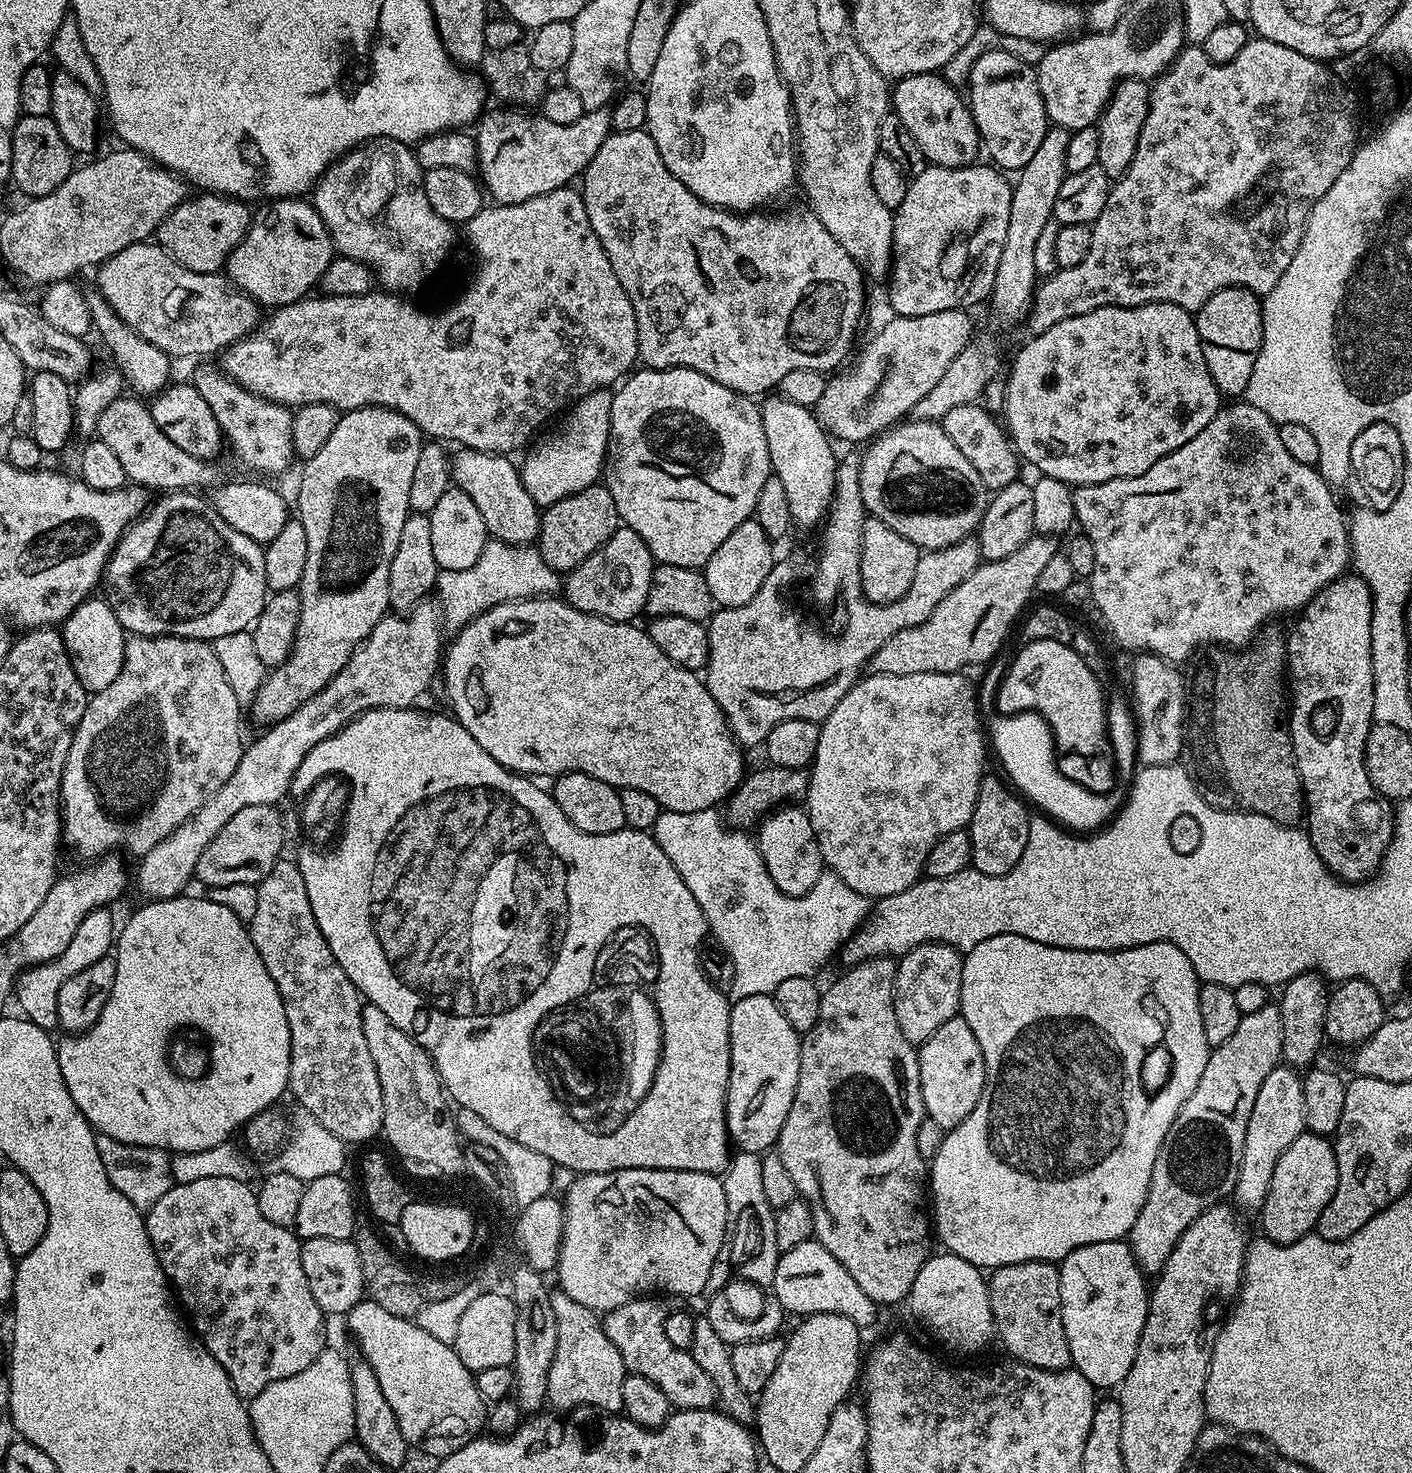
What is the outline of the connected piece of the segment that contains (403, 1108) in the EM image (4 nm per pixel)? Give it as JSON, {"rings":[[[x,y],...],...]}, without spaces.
{"rings":[[[364,1004],[362,1030],[366,1034],[370,1058],[374,1058],[374,1070],[378,1070],[378,1082],[382,1082],[382,1136],[396,1151],[395,1159],[404,1163],[410,1175],[421,1176],[424,1180],[458,1175],[464,1168],[464,1148],[456,1133],[456,1120],[448,1109],[449,1097],[428,1049],[415,1044],[373,1004]]]}

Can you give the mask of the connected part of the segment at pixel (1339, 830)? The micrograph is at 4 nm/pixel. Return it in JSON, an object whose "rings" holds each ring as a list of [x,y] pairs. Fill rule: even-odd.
{"rings":[[[1345,574],[1330,582],[1316,597],[1299,613],[1296,625],[1286,636],[1286,680],[1290,685],[1290,727],[1292,729],[1292,749],[1300,775],[1300,786],[1306,797],[1306,831],[1318,858],[1334,875],[1341,880],[1359,882],[1376,875],[1382,858],[1392,841],[1394,808],[1383,796],[1376,793],[1376,787],[1370,782],[1364,765],[1366,738],[1373,726],[1372,707],[1374,706],[1374,670],[1370,662],[1370,616],[1372,614],[1372,594],[1370,586],[1363,578],[1355,574]]]}

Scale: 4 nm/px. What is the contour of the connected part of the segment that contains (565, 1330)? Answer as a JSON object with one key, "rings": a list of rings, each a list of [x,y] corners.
{"rings":[[[559,1290],[552,1292],[552,1305],[554,1322],[558,1322],[558,1346],[554,1362],[550,1362],[547,1403],[563,1410],[595,1408],[604,1414],[619,1413],[626,1369],[618,1346],[606,1338],[601,1317]]]}

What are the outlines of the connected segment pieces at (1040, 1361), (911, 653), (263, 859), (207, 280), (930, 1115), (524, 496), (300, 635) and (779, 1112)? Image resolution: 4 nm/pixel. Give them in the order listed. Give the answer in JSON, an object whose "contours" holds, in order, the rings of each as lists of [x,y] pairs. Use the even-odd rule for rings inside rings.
{"contours":[[[[1046,1260],[1018,1262],[995,1269],[987,1277],[987,1282],[990,1310],[996,1327],[995,1335],[1004,1343],[1004,1348],[1008,1351],[1007,1355],[1013,1360],[1021,1360],[1023,1364],[1038,1366],[1042,1370],[1051,1372],[1069,1367],[1072,1363],[1072,1355],[1070,1342],[1066,1342],[1066,1330],[1062,1326],[1062,1286],[1059,1267]]],[[[1034,534],[1010,558],[982,562],[938,606],[934,614],[913,628],[898,630],[894,638],[873,654],[871,671],[875,674],[926,674],[927,672],[960,672],[971,664],[984,664],[1004,644],[1008,631],[1017,627],[1020,611],[1029,607],[1028,599],[1036,592],[1038,574],[1058,555],[1054,536]]],[[[270,804],[262,806],[246,806],[246,810],[238,810],[218,834],[202,850],[202,858],[198,858],[195,879],[204,883],[205,889],[218,886],[234,886],[234,882],[246,882],[257,885],[282,858],[280,852],[284,848],[284,820],[276,813],[277,809]]],[[[156,242],[131,244],[126,246],[126,250],[118,250],[118,254],[114,254],[109,260],[99,265],[97,272],[100,273],[94,280],[95,287],[99,288],[102,298],[110,302],[118,318],[122,318],[122,322],[126,322],[134,331],[142,334],[146,342],[154,342],[154,346],[158,346],[165,354],[173,358],[211,357],[208,356],[211,352],[218,351],[219,353],[221,350],[226,350],[229,345],[235,344],[237,340],[243,340],[249,332],[256,329],[262,320],[261,309],[256,301],[251,300],[231,280],[215,272],[202,274],[182,266]]],[[[957,1015],[934,1030],[925,1044],[919,1045],[920,1089],[927,1119],[938,1122],[946,1130],[956,1128],[967,1118],[970,1110],[978,1106],[986,1082],[986,1062],[982,1058],[982,1046],[974,1038],[974,1030]]],[[[461,447],[457,456],[453,455],[450,460],[450,480],[455,487],[460,488],[470,498],[474,505],[478,506],[478,511],[482,514],[485,528],[489,537],[494,540],[502,540],[507,544],[519,544],[528,546],[540,535],[541,509],[530,498],[526,486],[522,482],[517,465],[511,464],[507,455],[498,452],[479,452],[473,448]]],[[[353,408],[351,410],[345,411],[343,415],[339,417],[337,425],[334,426],[333,433],[330,434],[330,438],[326,439],[326,444],[322,446],[320,450],[316,454],[314,454],[314,458],[310,458],[309,460],[303,461],[302,467],[304,467],[304,473],[300,476],[300,489],[296,492],[296,504],[294,500],[294,508],[298,511],[298,518],[302,522],[302,526],[306,526],[306,570],[302,570],[302,578],[300,579],[298,585],[298,591],[300,593],[300,613],[298,614],[298,626],[296,627],[296,637],[294,638],[294,642],[292,643],[292,649],[290,650],[290,654],[279,664],[277,668],[271,669],[265,675],[264,679],[259,681],[258,687],[260,688],[256,692],[256,697],[252,700],[252,712],[257,716],[258,719],[261,720],[261,725],[271,726],[276,723],[278,720],[285,720],[287,716],[290,714],[294,714],[294,710],[298,710],[298,706],[302,706],[309,700],[313,698],[314,694],[318,694],[323,687],[330,682],[332,678],[344,666],[347,664],[347,660],[352,656],[352,652],[355,651],[357,647],[359,647],[363,641],[367,638],[372,630],[374,630],[374,626],[376,626],[380,619],[382,619],[386,613],[389,611],[390,605],[388,602],[388,591],[390,590],[390,562],[394,562],[394,550],[398,550],[398,538],[402,534],[402,526],[406,522],[406,518],[410,515],[410,509],[408,503],[410,502],[410,481],[414,479],[414,466],[418,463],[418,454],[420,453],[422,447],[422,433],[418,426],[414,426],[414,422],[410,422],[410,418],[406,418],[401,412],[398,410],[390,410],[389,408]]],[[[772,996],[735,1001],[728,1009],[728,1033],[730,1074],[724,1107],[728,1138],[739,1151],[764,1154],[779,1141],[786,1114],[790,1114],[794,1102],[794,1090],[798,1090],[802,1036],[786,1022]]]]}

